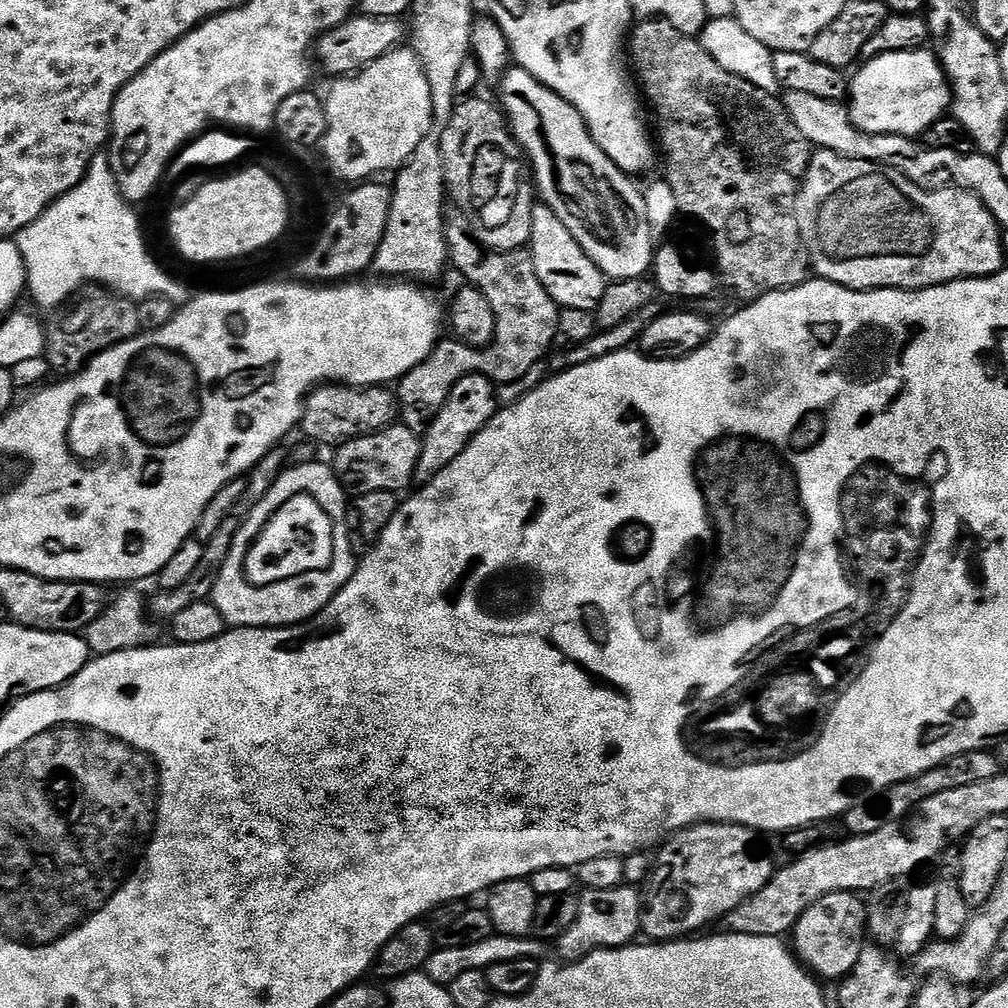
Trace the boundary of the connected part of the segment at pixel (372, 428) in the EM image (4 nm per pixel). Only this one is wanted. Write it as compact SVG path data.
M321 384L304 401L304 416L299 427L303 434L317 446L339 446L359 436L374 434L397 423L400 414L400 399L388 386L353 388L347 384Z

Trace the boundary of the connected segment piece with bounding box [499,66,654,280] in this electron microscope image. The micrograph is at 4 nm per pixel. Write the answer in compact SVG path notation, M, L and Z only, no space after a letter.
M509 67L499 84L501 100L499 103L502 105L512 137L520 144L530 165L534 188L539 199L547 204L550 210L554 210L558 218L562 218L562 226L566 226L566 230L574 234L578 246L586 250L588 257L600 267L605 277L612 280L647 277L652 267L654 241L650 230L650 218L646 218L644 194L639 187L636 189L636 184L632 181L635 179L629 173L623 172L600 149L598 142L594 142L578 110L574 110L570 102L554 94L554 90L538 82L538 78L531 76L525 68Z

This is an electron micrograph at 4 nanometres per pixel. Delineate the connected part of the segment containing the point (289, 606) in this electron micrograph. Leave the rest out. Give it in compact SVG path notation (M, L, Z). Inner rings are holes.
M322 460L289 465L280 472L266 497L258 502L247 519L241 521L234 546L226 558L226 566L222 566L222 574L218 574L210 599L218 606L225 625L232 628L290 628L293 624L311 620L344 589L346 582L350 582L355 574L358 563L357 553L352 551L348 537L350 498L346 495L347 489L337 478L333 467L322 463ZM298 493L306 493L316 506L324 506L326 512L334 516L334 522L338 522L334 564L324 564L324 572L320 572L320 576L316 576L316 564L280 564L280 568L272 568L272 572L264 572L268 564L248 564L248 572L244 572L242 562L246 562L249 550L262 529Z

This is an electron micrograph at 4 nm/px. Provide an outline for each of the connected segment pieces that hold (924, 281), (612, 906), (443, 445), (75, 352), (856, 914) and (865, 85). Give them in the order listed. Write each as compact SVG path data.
M821 148L813 151L810 157L810 168L807 188L804 188L804 195L800 204L800 218L804 227L804 235L807 236L808 244L811 244L812 254L816 257L816 264L819 269L815 275L822 280L829 280L835 284L840 284L844 288L853 288L856 292L869 292L875 288L905 288L906 290L918 290L919 288L929 288L939 284L948 284L952 280L969 280L979 276L993 276L998 274L1006 266L1004 260L1004 240L1002 229L990 214L986 205L975 196L973 192L965 192L963 188L938 188L929 190L908 179L893 168L886 167L885 164L875 164L869 160L855 160L834 154L830 150Z
M621 886L614 890L584 890L579 893L580 910L574 926L555 941L564 962L581 960L597 948L622 948L631 945L641 935L642 896L635 887Z
M470 374L456 383L450 398L442 406L442 410L438 410L432 425L422 433L420 457L416 467L417 485L429 484L438 474L442 474L442 470L446 470L446 466L450 466L450 462L454 462L454 458L458 458L458 454L462 454L462 450L470 446L473 438L496 417L496 390L497 385L482 374Z
M96 290L93 292L96 293L93 296L86 297L77 306L76 312L68 312L65 316L58 317L57 320L47 321L48 351L46 361L48 360L49 366L56 372L64 371L64 374L68 374L73 370L79 370L88 361L99 356L100 353L140 335L142 331L137 301L129 300L127 296L119 295L111 290Z
M857 893L826 894L826 898L818 898L818 902L814 902L814 906L810 906L802 918L798 918L794 929L795 955L817 977L825 976L828 980L839 982L856 967L858 958L866 947L867 927L868 910L865 901Z
M919 48L913 52L882 54L859 65L860 73L850 80L850 111L852 121L864 132L887 136L923 137L934 122L945 119L952 102L952 86L935 51Z

